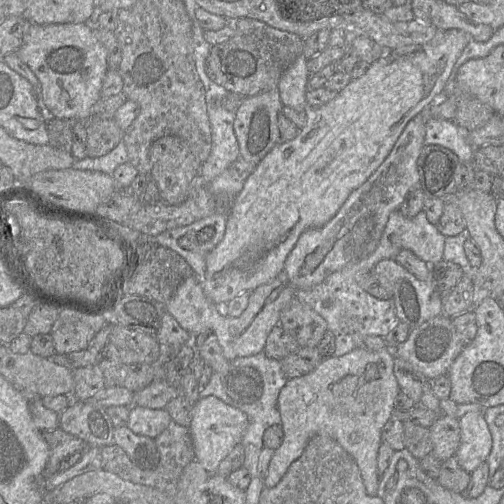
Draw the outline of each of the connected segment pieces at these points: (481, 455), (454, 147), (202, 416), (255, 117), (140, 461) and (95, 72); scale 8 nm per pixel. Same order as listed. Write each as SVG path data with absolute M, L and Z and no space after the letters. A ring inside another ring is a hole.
M467 412L459 420L460 444L455 457L465 471L472 473L487 461L492 448L492 437L482 413Z
M430 119L426 122L425 144L437 144L451 150L462 162L470 163L475 148L468 141L469 132L453 120Z
M215 396L199 399L193 406L189 426L195 461L198 461L207 472L214 474L220 462L241 443L247 427L248 418L240 409L224 403Z
M278 89L244 99L236 111L233 125L239 154L244 160L257 166L279 142L292 140L297 136L299 129L282 114L283 107Z
M123 426L114 428L113 440L141 469L152 470L158 465L160 455L154 439L137 435L128 426Z
M29 23L22 44L16 51L38 79L41 103L55 118L85 120L92 106L101 99L102 83L109 70L108 53L90 25Z

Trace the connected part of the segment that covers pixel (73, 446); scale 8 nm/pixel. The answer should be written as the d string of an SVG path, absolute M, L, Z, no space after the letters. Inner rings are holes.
M59 427L50 431L42 431L42 435L50 451L44 469L44 476L51 476L59 472L59 463L66 456L76 452L84 453L89 447L84 440L63 431Z

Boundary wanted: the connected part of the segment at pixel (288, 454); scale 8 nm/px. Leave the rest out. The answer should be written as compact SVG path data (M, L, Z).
M388 347L378 351L355 348L343 356L323 359L306 375L288 379L278 396L284 437L269 462L264 486L276 486L289 466L302 455L310 438L326 434L355 460L367 493L377 496L381 432L395 410L394 402L400 391L394 375L394 353Z

